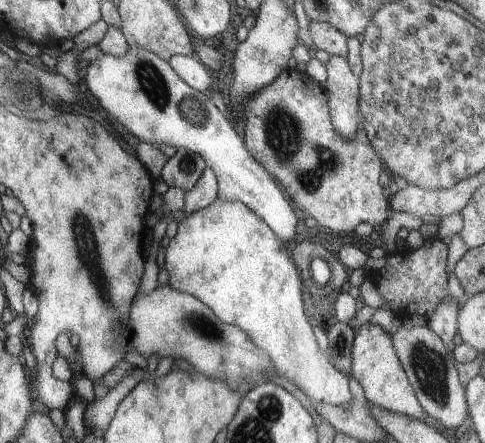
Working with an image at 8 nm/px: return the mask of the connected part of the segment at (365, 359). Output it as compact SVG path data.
M368 321L360 326L352 347L350 372L352 372L351 378L354 378L362 386L365 397L374 406L378 406L382 410L396 412L396 414L406 414L416 420L424 421L426 418L427 411L424 410L415 393L415 387L407 377L406 368L396 351L393 335L377 324Z

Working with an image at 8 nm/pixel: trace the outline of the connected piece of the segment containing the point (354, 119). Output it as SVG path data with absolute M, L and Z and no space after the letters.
M331 55L326 68L324 89L330 99L332 123L344 138L352 139L358 128L358 78L344 56Z

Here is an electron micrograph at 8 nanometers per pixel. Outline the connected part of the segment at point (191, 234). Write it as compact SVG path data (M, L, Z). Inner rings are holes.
M218 196L206 208L194 211L188 218L180 220L176 235L169 239L165 248L165 255L164 268L170 275L170 286L200 299L224 323L238 326L250 334L255 340L255 346L266 350L271 356L279 376L296 384L296 388L302 390L312 402L324 402L332 406L352 402L355 396L351 392L350 379L326 360L325 352L320 350L312 334L312 326L302 306L299 268L294 264L294 259L290 258L290 252L284 248L282 240L251 207L243 202L224 202Z

